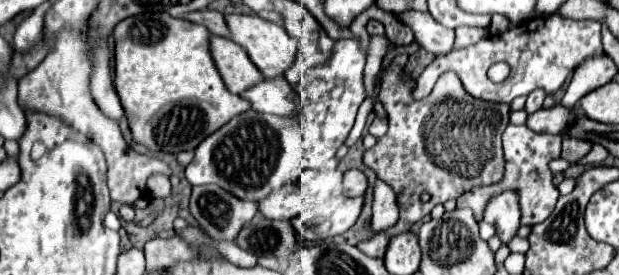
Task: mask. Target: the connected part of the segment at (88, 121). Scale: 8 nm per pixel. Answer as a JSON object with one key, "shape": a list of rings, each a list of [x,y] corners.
{"shape":[[[61,31],[57,36],[55,51],[51,51],[43,63],[19,79],[19,105],[23,111],[47,113],[51,117],[59,117],[65,125],[77,129],[77,133],[85,133],[95,145],[99,145],[107,159],[107,183],[111,191],[111,201],[119,201],[123,205],[133,205],[137,199],[145,195],[147,179],[155,173],[171,175],[171,167],[153,155],[137,153],[127,147],[117,121],[105,117],[99,107],[93,103],[89,93],[89,73],[91,73],[91,39],[87,35],[77,35],[72,31]]]}

